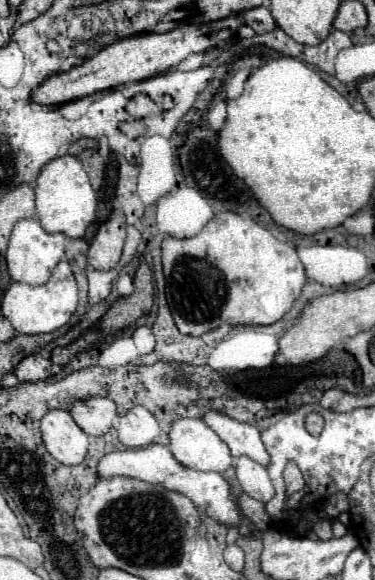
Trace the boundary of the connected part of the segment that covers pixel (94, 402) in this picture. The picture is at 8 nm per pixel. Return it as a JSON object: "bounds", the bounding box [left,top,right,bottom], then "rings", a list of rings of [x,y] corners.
{"bounds":[70,396,118,436],"rings":[[[90,396],[76,400],[70,410],[74,422],[90,436],[102,436],[112,428],[112,422],[118,416],[116,404],[104,396]]]}

